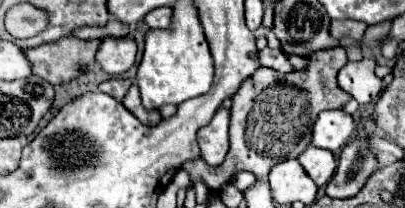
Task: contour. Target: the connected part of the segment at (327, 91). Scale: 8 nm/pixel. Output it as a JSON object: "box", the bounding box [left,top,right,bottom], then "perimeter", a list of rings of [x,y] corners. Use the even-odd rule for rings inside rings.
{"box":[182,48,350,192],"perimeter":[[[334,48],[312,54],[308,58],[306,70],[282,74],[264,66],[258,68],[254,76],[244,80],[238,94],[232,98],[232,140],[224,164],[212,168],[200,158],[182,164],[182,170],[190,174],[190,184],[202,180],[210,192],[220,192],[220,188],[240,170],[248,170],[258,178],[266,178],[272,166],[286,158],[296,158],[310,146],[310,134],[316,116],[322,110],[340,108],[350,100],[350,96],[336,86],[336,74],[346,62],[346,50]]]}

